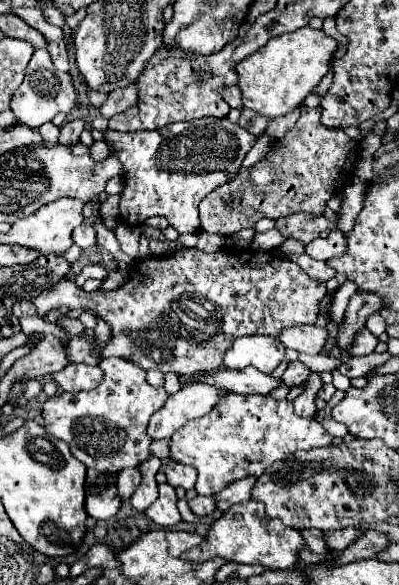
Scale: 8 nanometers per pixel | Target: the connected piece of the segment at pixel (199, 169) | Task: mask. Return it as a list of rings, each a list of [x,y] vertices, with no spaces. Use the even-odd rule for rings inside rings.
[[[227,118],[175,122],[155,132],[115,132],[107,128],[103,130],[103,138],[123,164],[123,192],[119,194],[121,220],[137,226],[151,216],[163,216],[181,234],[197,234],[201,230],[201,200],[239,172],[245,154],[257,140]]]

